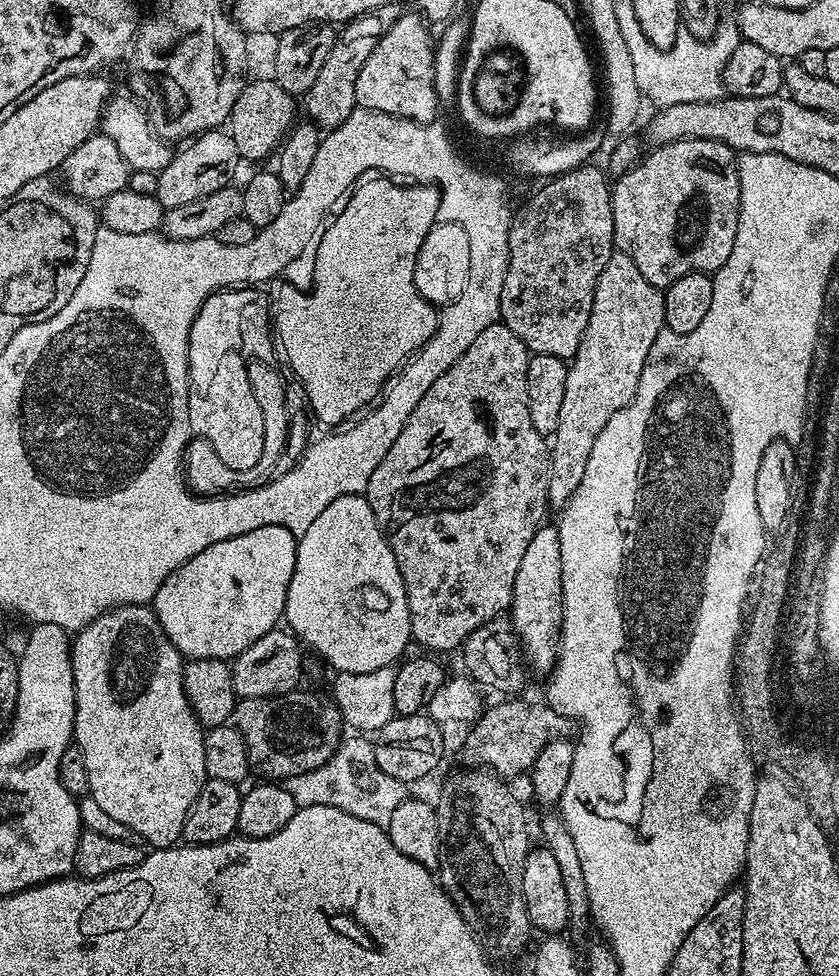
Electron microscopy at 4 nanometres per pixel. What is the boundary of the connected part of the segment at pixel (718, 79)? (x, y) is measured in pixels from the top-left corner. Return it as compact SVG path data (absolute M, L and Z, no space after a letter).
M631 9L624 12L621 31L622 39L630 53L634 65L634 79L638 82L638 90L645 101L656 104L657 109L675 104L701 104L711 100L719 100L725 95L724 67L734 54L737 41L699 40L689 32L681 31L672 48L654 46L646 34L642 34L642 26L638 26L638 18L634 18Z

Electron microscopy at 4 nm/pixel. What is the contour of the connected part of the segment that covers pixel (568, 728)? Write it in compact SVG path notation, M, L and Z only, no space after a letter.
M504 698L501 704L493 708L485 707L475 723L467 729L469 732L464 740L464 760L468 764L465 765L491 770L501 778L520 776L523 772L525 775L547 744L555 740L567 740L573 735L574 724L568 717L543 703L523 704L516 699L520 698Z

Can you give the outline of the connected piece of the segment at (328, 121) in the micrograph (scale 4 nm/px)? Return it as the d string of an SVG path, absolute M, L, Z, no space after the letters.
M376 14L356 16L337 31L334 47L330 50L326 63L322 65L318 79L302 97L304 112L308 115L305 117L317 128L331 130L342 126L342 122L358 106L354 94L358 74L361 73L366 59L370 58L374 46L378 46L380 36L386 27L385 21L380 21L378 17Z

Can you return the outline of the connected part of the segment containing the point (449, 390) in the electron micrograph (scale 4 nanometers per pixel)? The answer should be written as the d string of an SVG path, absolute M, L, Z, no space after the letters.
M503 322L486 326L486 330L482 330L482 334L474 338L474 342L470 342L466 354L462 354L462 358L458 358L458 362L454 362L454 366L450 366L450 370L446 370L446 374L442 374L442 378L438 378L438 382L434 382L434 386L430 386L426 394L422 394L422 402L414 406L414 414L410 414L406 426L402 426L402 434L398 434L394 446L386 450L386 458L382 458L374 474L370 474L366 495L370 502L370 510L374 510L374 518L388 539L390 550L394 550L394 562L398 562L398 570L406 586L412 640L424 647L421 649L432 654L452 652L455 648L457 651L463 645L464 639L474 634L474 630L478 630L478 626L511 609L514 578L518 575L518 566L526 555L526 546L530 546L530 538L534 538L534 534L545 523L544 515L550 512L548 503L550 444L545 436L534 430L534 421L530 418L530 402L526 394L529 355L528 347L522 342L522 338L518 338L518 334L514 334L514 330L507 328Z

